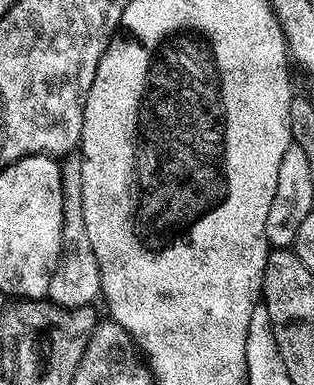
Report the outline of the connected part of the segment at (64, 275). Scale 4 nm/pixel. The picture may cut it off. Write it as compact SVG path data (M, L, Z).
M73 153L63 160L60 172L62 173L62 245L60 246L60 260L56 272L50 277L47 298L57 306L63 308L86 307L95 304L101 298L100 270L98 257L94 257L94 245L90 245L90 236L86 229L86 213L82 213L82 165L83 158Z

